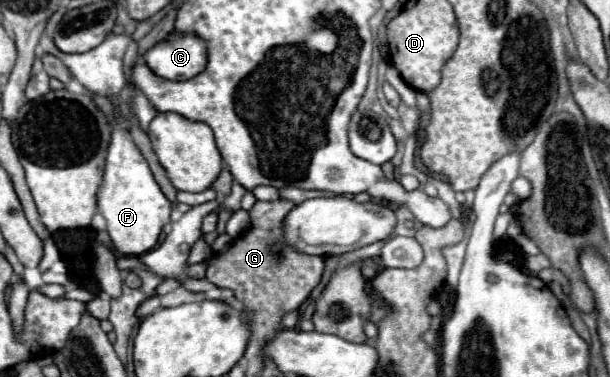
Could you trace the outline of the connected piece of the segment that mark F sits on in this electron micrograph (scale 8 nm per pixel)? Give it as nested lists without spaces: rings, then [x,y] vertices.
[[[111,95],[109,101],[113,107],[113,121],[111,121],[113,131],[111,131],[111,143],[109,143],[109,151],[107,151],[103,183],[97,193],[97,207],[99,207],[99,213],[107,221],[107,233],[111,237],[115,249],[121,255],[139,257],[157,245],[161,229],[169,221],[169,215],[173,211],[173,205],[161,193],[145,157],[133,143],[133,139],[129,135],[127,119],[121,113],[117,95]]]

